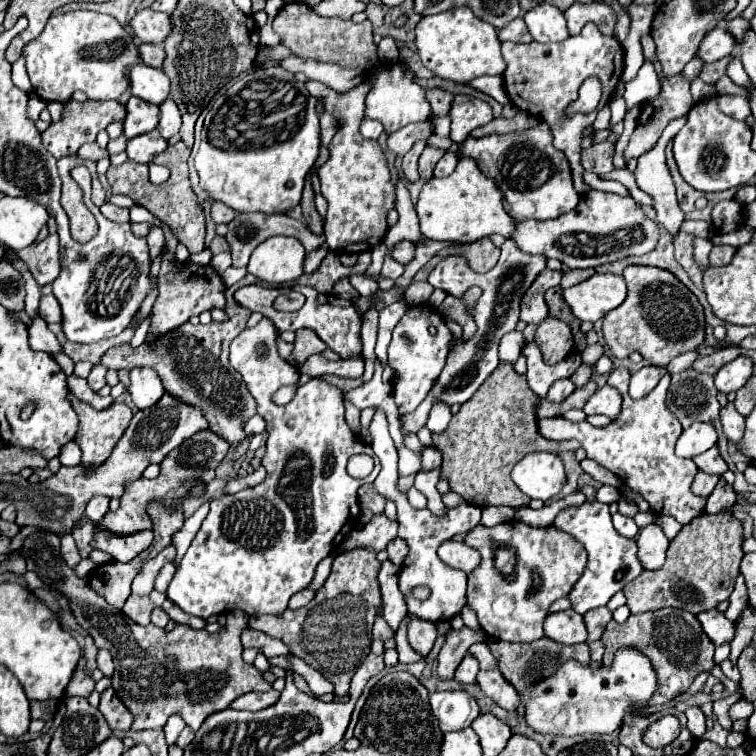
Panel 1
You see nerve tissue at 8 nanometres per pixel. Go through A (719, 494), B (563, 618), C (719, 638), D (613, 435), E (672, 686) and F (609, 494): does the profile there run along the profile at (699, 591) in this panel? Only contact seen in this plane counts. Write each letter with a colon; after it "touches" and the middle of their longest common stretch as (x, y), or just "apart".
A: touches (711, 513)
B: apart
C: touches (706, 610)
D: touches (694, 517)
E: touches (667, 606)
F: apart

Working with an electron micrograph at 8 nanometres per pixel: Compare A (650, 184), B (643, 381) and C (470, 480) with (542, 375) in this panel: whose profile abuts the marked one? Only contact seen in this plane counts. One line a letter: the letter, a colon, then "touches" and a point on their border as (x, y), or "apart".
A: apart
B: apart
C: touches (531, 388)

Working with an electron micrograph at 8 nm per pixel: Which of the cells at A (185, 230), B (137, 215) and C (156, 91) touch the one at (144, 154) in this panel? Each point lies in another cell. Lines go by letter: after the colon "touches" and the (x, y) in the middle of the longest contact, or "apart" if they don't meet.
A: touches (138, 162)
B: apart
C: apart

